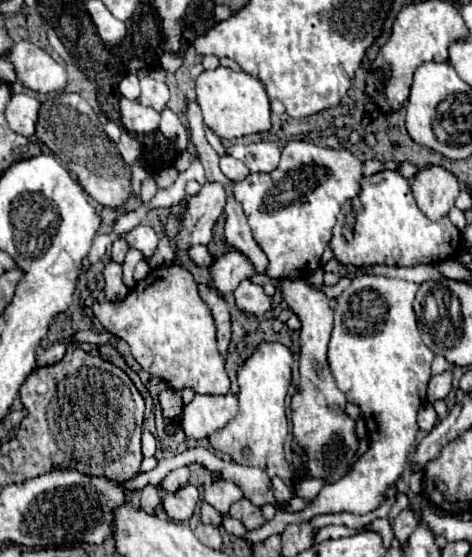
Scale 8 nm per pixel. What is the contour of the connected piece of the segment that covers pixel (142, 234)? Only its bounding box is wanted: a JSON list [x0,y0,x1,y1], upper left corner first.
[123,225,159,259]

